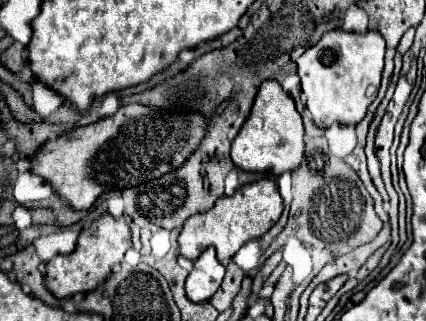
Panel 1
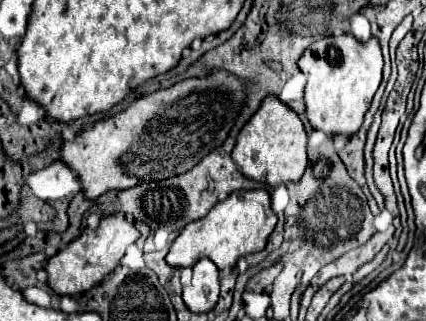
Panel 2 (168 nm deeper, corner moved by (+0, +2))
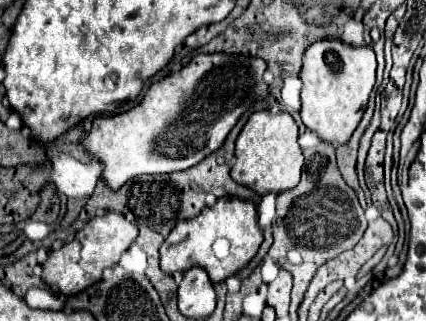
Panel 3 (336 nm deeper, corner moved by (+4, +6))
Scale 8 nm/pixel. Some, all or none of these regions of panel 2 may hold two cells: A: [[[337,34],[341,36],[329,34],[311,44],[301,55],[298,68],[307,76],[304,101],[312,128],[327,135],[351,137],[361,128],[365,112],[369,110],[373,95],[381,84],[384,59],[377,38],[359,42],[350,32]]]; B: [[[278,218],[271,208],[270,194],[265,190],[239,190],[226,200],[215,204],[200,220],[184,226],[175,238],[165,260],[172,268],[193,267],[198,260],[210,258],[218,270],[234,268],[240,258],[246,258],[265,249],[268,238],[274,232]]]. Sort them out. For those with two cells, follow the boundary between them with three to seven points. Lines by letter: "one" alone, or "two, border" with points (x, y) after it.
A: one
B: one

